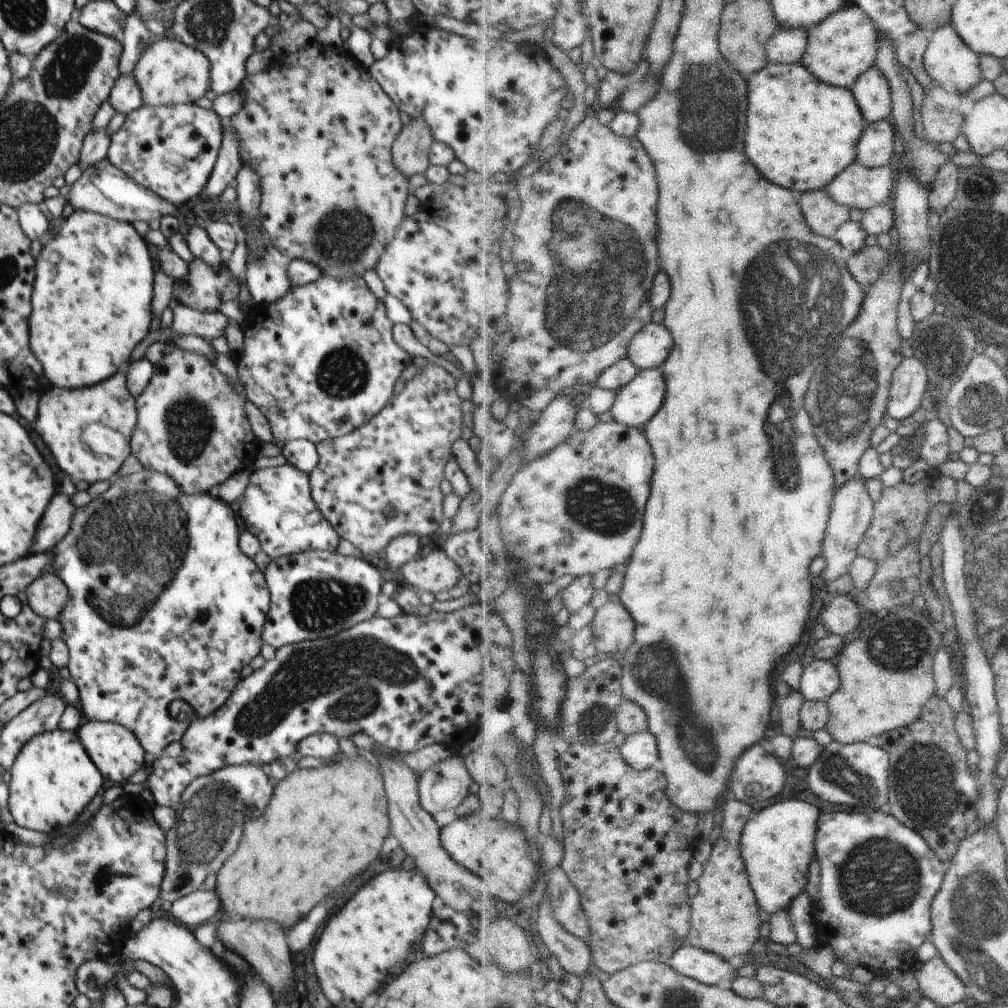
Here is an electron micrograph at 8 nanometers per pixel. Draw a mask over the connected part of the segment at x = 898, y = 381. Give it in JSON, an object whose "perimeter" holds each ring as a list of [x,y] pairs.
{"perimeter":[[[906,357],[895,372],[888,414],[898,421],[912,416],[923,406],[928,384],[927,367],[922,359]]]}

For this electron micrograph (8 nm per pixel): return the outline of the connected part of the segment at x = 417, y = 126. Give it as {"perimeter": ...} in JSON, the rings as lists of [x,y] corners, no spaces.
{"perimeter":[[[414,118],[404,125],[392,147],[392,162],[404,176],[425,174],[431,165],[429,152],[434,136],[424,118]]]}

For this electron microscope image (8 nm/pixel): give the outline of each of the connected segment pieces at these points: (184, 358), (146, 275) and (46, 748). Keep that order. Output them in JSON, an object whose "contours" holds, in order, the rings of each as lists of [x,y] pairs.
{"contours":[[[[171,346],[164,353],[163,358],[156,364],[153,364],[153,370],[154,374],[148,386],[144,389],[144,392],[136,398],[137,423],[130,441],[131,454],[138,458],[142,466],[144,466],[144,469],[152,470],[152,472],[160,472],[160,474],[167,474],[180,487],[180,490],[184,491],[184,494],[210,494],[215,493],[215,490],[220,484],[228,480],[234,473],[252,466],[253,461],[258,456],[259,441],[253,433],[245,411],[246,401],[242,394],[238,394],[238,392],[232,388],[230,380],[216,368],[216,365],[212,366],[208,358],[204,358],[204,356],[196,354],[196,352],[188,352],[180,347]]],[[[76,210],[63,224],[58,224],[58,229],[52,241],[43,246],[36,261],[36,280],[32,291],[32,314],[29,318],[30,350],[38,358],[44,370],[44,376],[53,387],[76,390],[82,387],[94,386],[106,378],[110,378],[132,354],[134,346],[150,332],[153,314],[150,302],[153,300],[154,264],[148,252],[148,243],[140,236],[132,223],[119,221],[112,217],[93,213],[92,211]]],[[[76,731],[37,734],[24,744],[10,769],[8,808],[18,826],[50,834],[72,826],[102,788],[103,774],[96,768]]]]}

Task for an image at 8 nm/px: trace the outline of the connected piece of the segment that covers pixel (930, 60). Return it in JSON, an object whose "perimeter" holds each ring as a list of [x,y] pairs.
{"perimeter":[[[942,26],[933,32],[931,44],[926,52],[926,69],[933,82],[946,87],[952,86],[958,89],[960,94],[965,94],[968,90],[974,90],[982,82],[982,72],[980,72],[980,55],[976,54],[960,38],[958,31],[950,26]]]}

